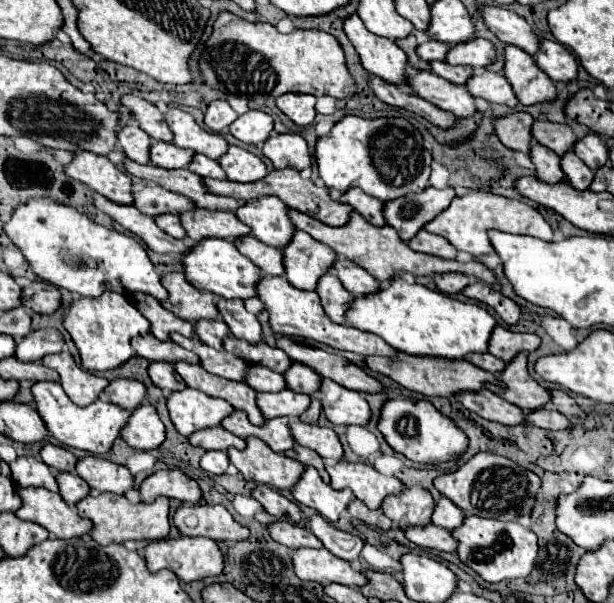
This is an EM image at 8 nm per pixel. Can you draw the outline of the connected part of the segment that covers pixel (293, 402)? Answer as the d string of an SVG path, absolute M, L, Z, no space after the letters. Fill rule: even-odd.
M258 392L256 396L258 410L262 410L264 418L276 418L276 416L288 416L288 418L298 418L308 406L310 398L306 394L298 392Z

